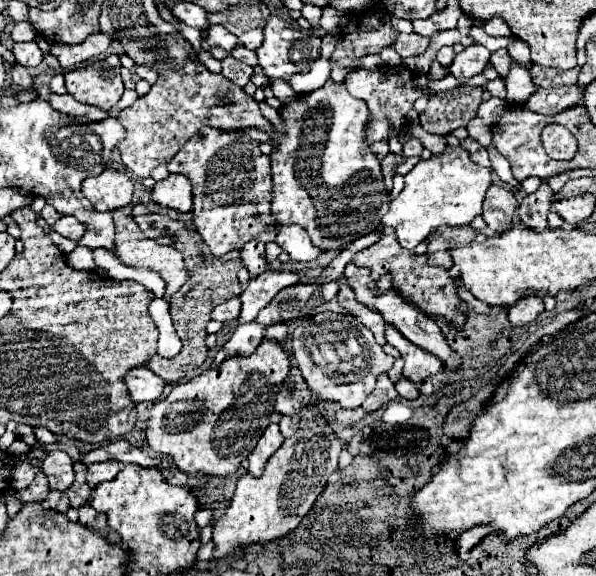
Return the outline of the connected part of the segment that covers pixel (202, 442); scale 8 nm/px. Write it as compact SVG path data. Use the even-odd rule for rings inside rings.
M262 340L250 356L230 356L216 368L204 370L202 374L194 376L184 384L176 384L164 400L154 404L150 412L146 428L150 448L158 454L172 456L178 470L182 470L188 476L204 474L212 478L224 478L228 474L234 474L240 468L242 460L246 460L246 456L256 446L256 440L262 436L264 428L270 424L270 420L264 418L268 418L274 412L276 394L280 390L280 384L288 376L290 368L292 364L288 350L280 342Z

